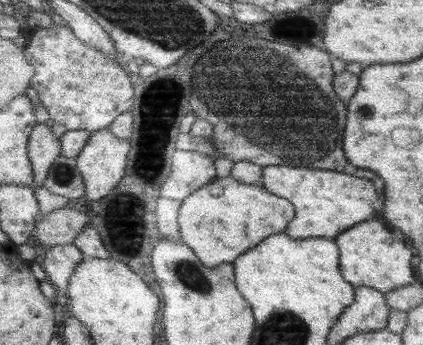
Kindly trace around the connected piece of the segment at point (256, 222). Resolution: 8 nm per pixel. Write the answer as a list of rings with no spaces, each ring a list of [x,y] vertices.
[[[231,175],[216,177],[195,193],[183,201],[180,227],[184,243],[200,255],[206,267],[234,263],[242,253],[260,245],[266,238],[285,232],[296,217],[295,204],[288,199],[268,191],[262,183],[242,183]]]

